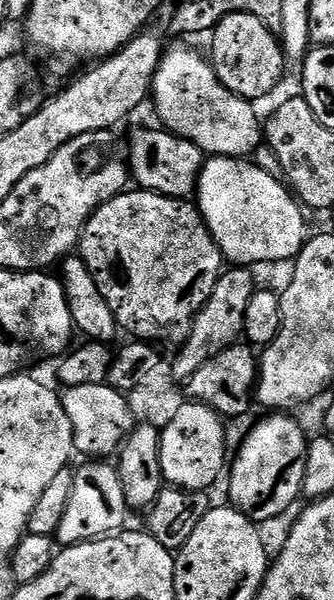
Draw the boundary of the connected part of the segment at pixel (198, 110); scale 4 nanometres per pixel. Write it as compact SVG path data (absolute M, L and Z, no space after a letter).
M168 46L164 50L163 60L151 83L158 122L174 135L197 144L204 156L226 155L239 159L254 156L265 139L254 102L232 93L223 84L212 60L204 52L203 55L191 47Z

